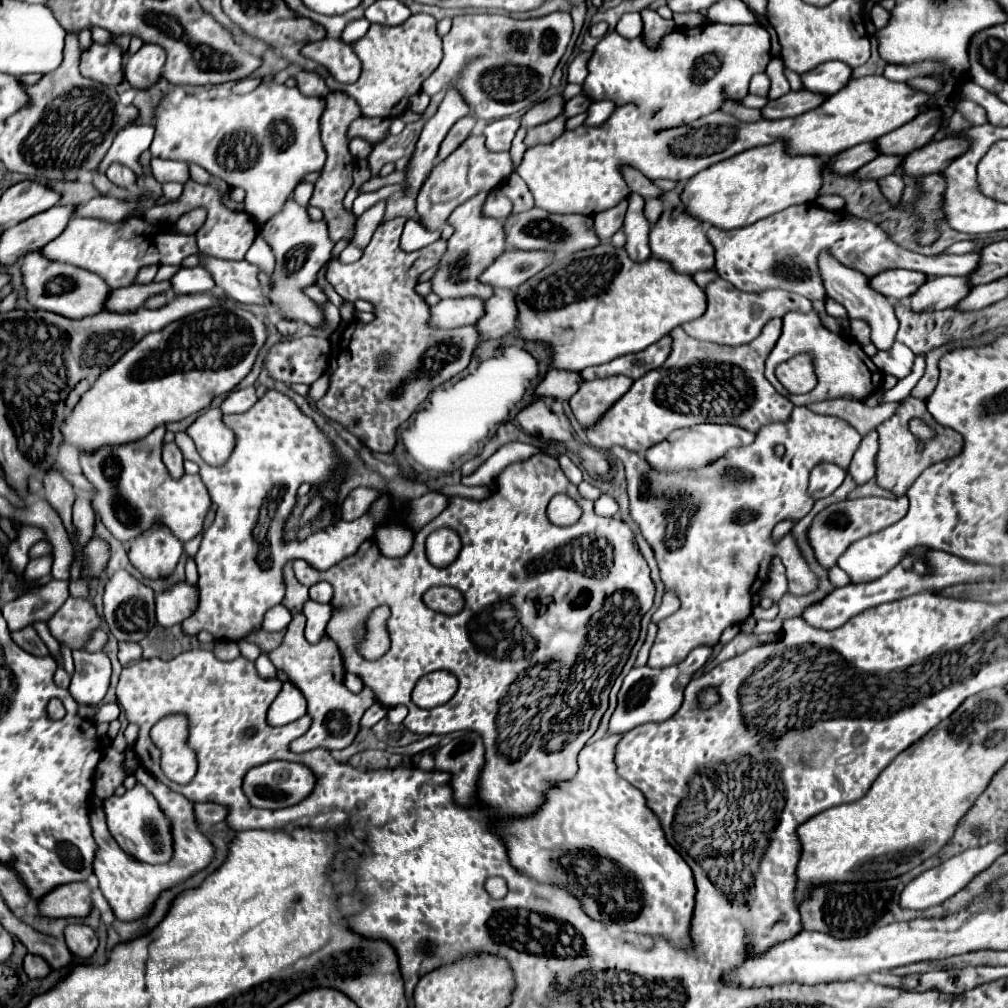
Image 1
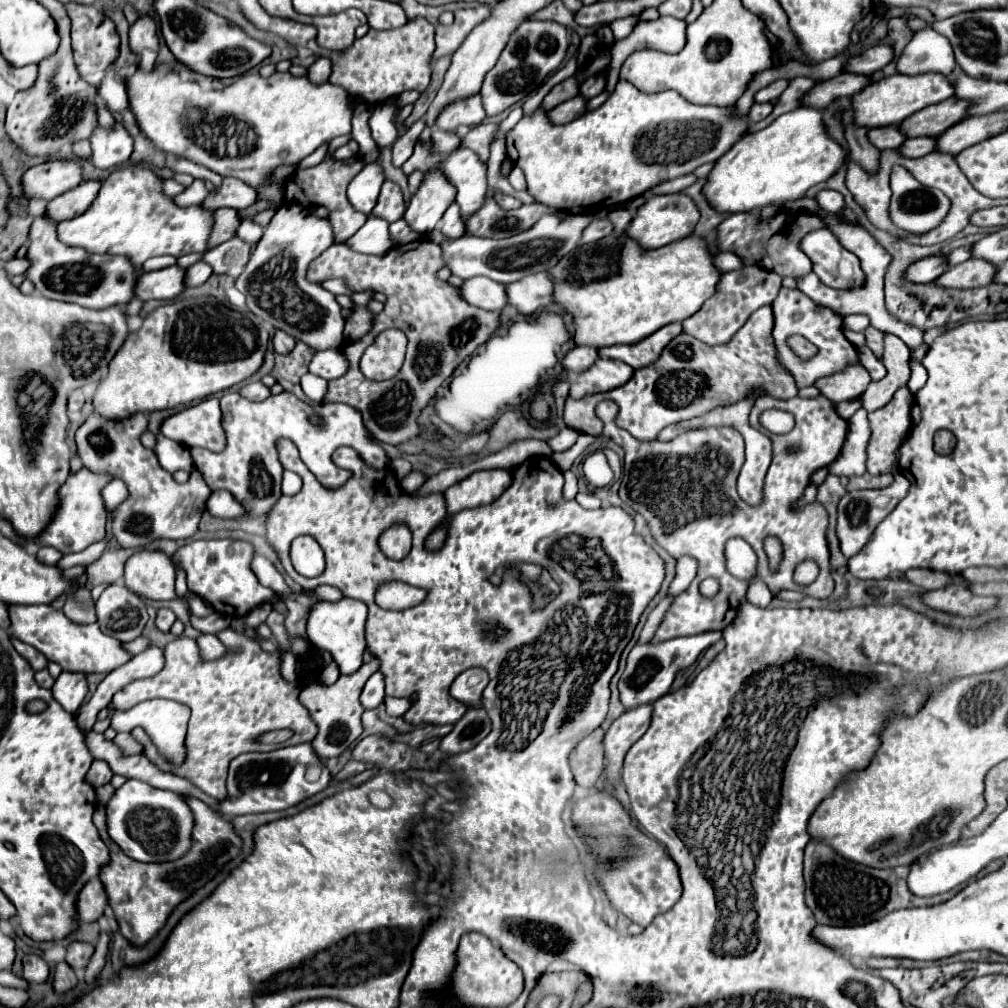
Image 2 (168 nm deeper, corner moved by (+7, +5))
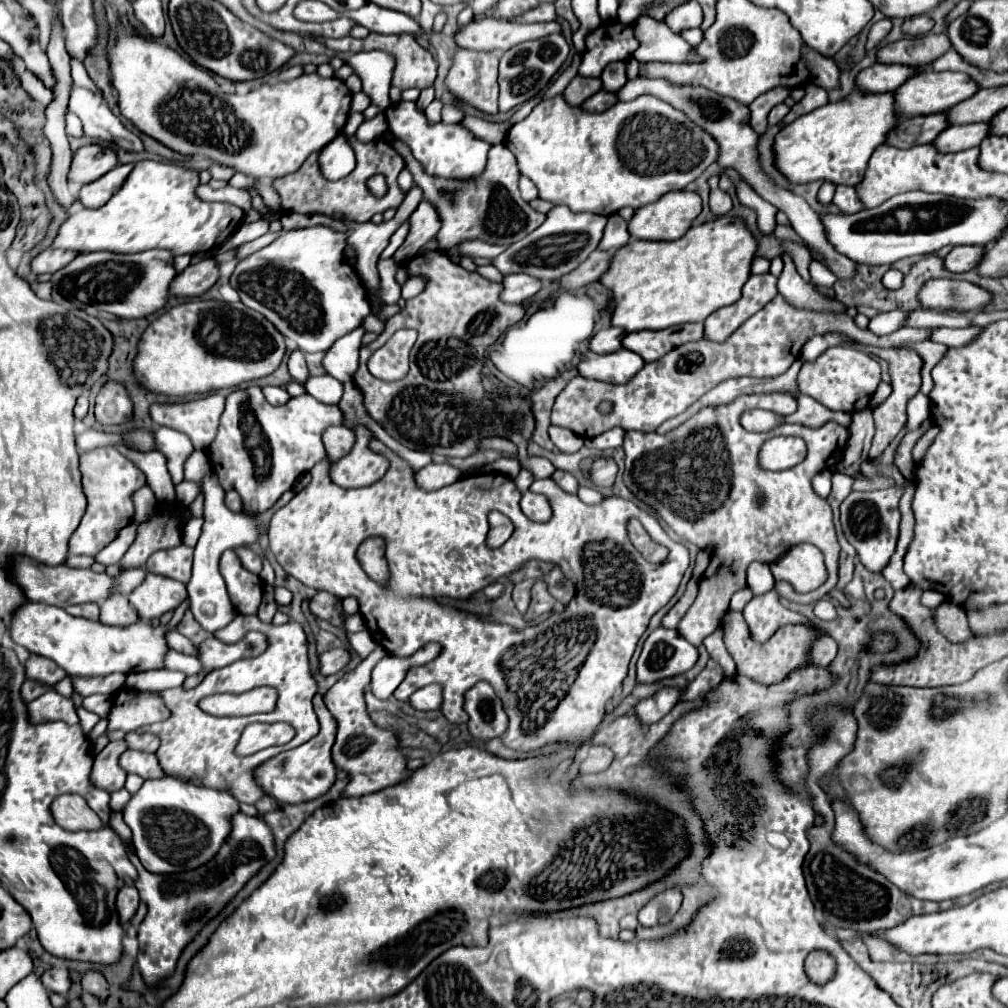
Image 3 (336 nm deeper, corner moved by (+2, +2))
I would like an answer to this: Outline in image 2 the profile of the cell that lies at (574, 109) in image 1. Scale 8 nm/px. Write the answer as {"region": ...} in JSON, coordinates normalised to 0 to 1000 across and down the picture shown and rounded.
{"region":[[[593,71],[593,73],[589,73],[589,75],[583,75],[583,77],[577,81],[575,93],[585,99],[585,97],[593,95],[599,87],[601,87],[601,73],[599,73],[599,71]]]}

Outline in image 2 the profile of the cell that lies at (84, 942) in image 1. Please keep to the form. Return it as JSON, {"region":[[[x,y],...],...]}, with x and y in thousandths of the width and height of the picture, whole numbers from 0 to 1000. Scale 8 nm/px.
{"region":[[[71,935],[67,938],[67,946],[65,946],[65,954],[73,960],[73,962],[83,962],[89,954],[93,946],[93,940],[85,935]]]}

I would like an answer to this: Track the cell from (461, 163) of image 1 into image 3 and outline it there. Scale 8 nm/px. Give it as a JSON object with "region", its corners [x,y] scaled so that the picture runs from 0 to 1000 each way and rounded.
{"region":[[[420,197],[416,201],[416,205],[408,211],[406,223],[408,223],[408,227],[406,227],[402,241],[390,253],[392,261],[398,261],[406,255],[412,255],[416,251],[416,247],[434,233],[434,229],[438,227],[438,217],[434,215],[434,207],[426,199]]]}

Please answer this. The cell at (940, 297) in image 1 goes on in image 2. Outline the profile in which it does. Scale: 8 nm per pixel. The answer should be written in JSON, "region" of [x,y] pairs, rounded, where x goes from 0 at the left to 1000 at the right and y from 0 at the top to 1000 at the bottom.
{"region":[[[962,256],[946,266],[940,266],[931,278],[929,282],[938,284],[938,286],[970,286],[970,284],[978,284],[986,278],[990,264],[986,264],[980,258],[974,256]]]}

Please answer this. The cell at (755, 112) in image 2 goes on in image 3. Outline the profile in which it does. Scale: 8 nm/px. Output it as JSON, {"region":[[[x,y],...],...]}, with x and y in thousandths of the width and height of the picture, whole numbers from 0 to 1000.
{"region":[[[773,102],[773,104],[769,104],[765,110],[763,110],[763,116],[761,116],[761,120],[763,120],[763,124],[771,124],[779,114],[783,112],[783,106],[779,104],[779,102]]]}

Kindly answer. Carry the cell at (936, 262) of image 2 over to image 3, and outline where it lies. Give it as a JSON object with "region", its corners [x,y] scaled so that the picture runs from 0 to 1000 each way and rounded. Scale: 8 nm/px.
{"region":[[[953,243],[953,245],[945,245],[945,249],[938,255],[938,267],[943,271],[957,271],[963,269],[971,263],[971,257],[975,253],[975,245],[973,243]]]}

